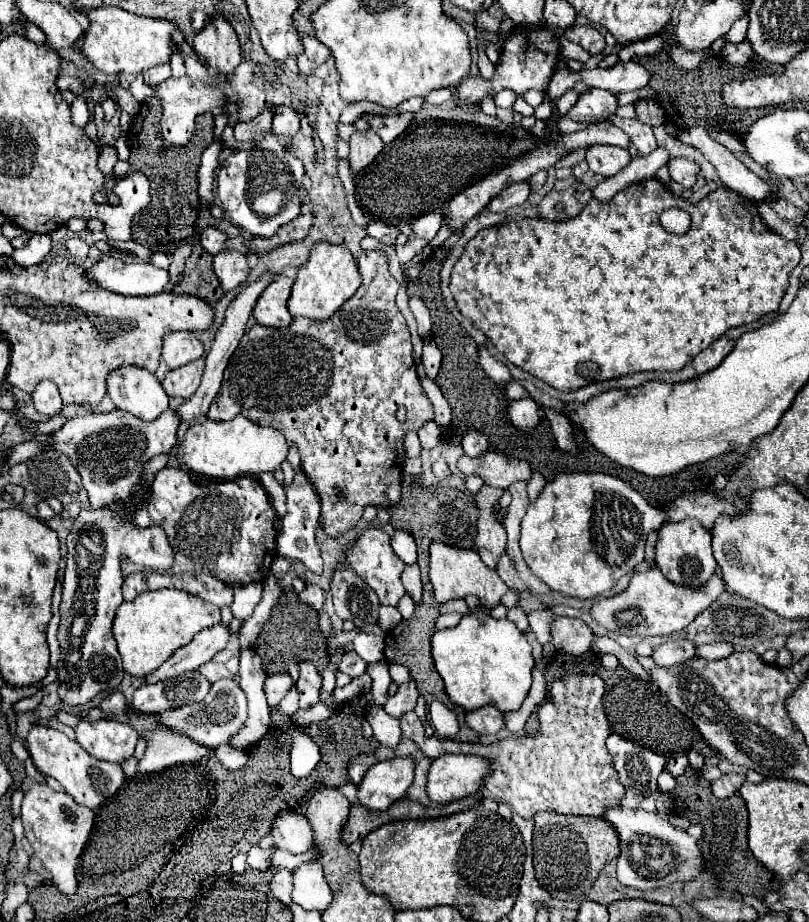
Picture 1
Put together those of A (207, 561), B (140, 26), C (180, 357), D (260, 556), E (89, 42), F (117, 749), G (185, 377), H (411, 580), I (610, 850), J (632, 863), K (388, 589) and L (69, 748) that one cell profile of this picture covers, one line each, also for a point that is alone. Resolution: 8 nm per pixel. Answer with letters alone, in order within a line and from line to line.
A D
B E
C
F
G
H
I
J
K
L

